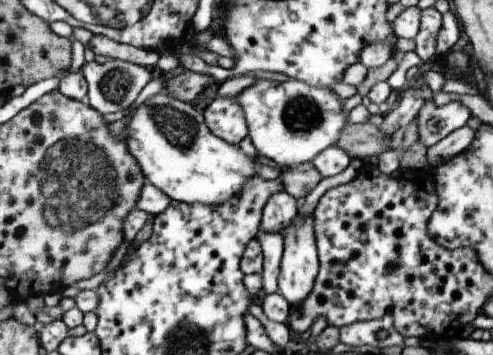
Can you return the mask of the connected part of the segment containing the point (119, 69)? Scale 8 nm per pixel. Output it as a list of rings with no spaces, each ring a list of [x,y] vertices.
[[[111,59],[103,64],[84,62],[79,71],[84,75],[87,84],[86,103],[103,115],[128,110],[134,104],[138,92],[150,80],[150,69],[118,59]]]

